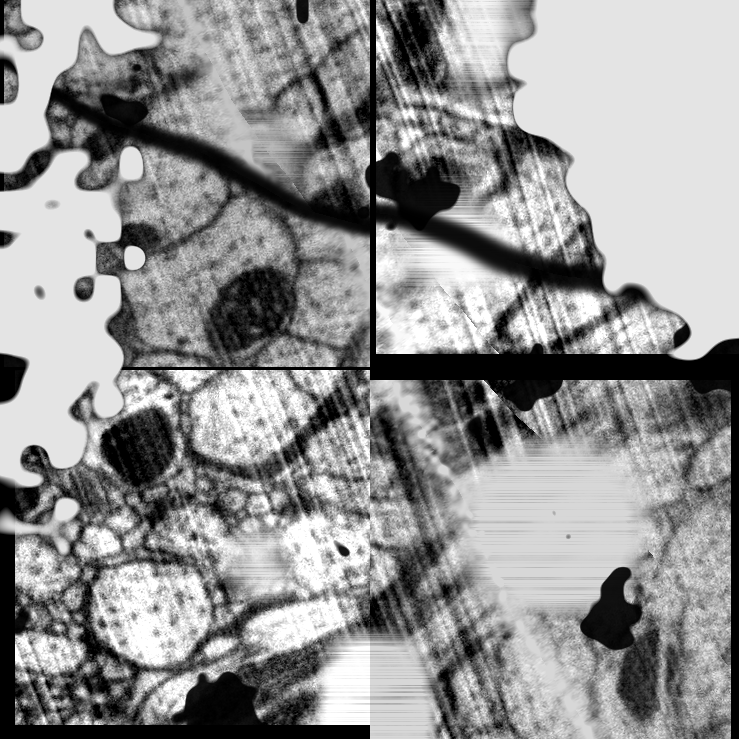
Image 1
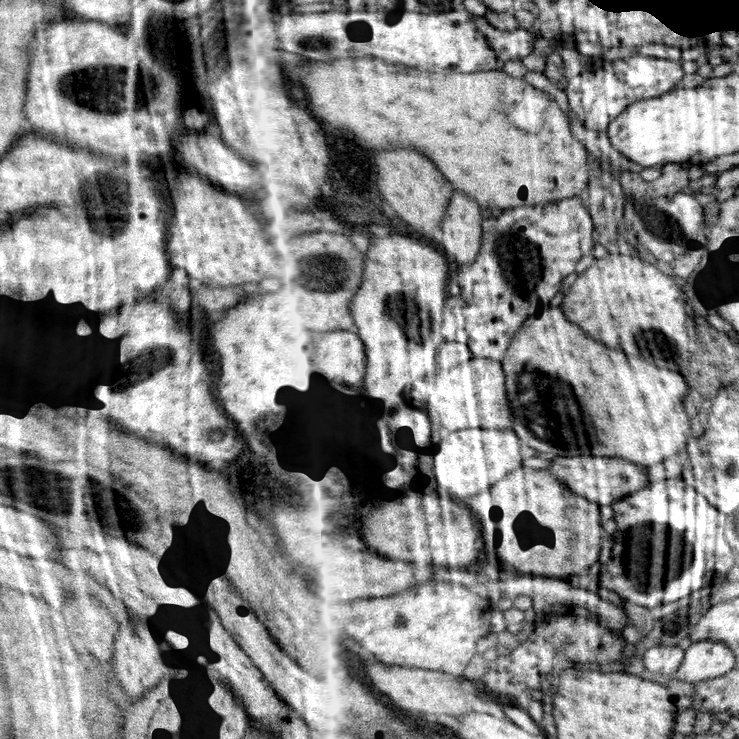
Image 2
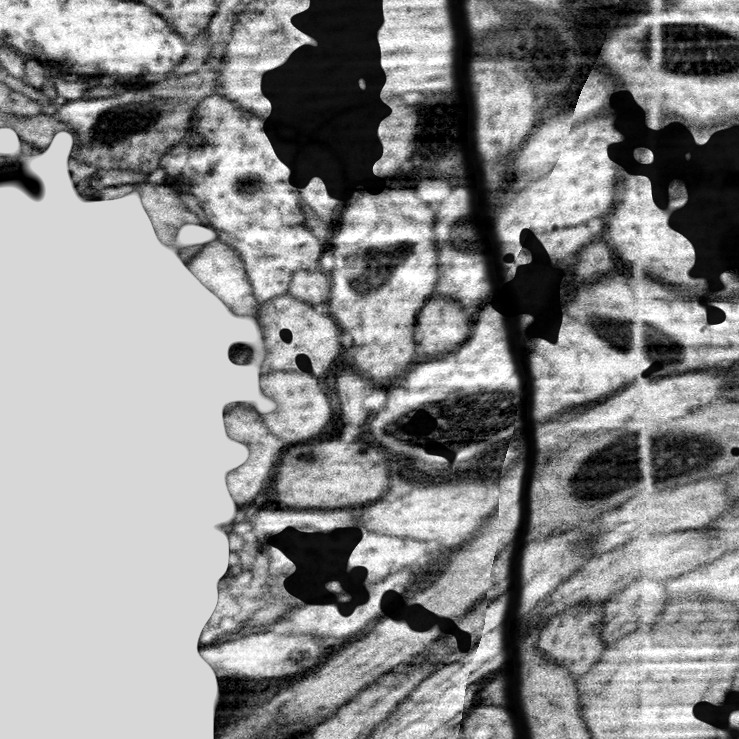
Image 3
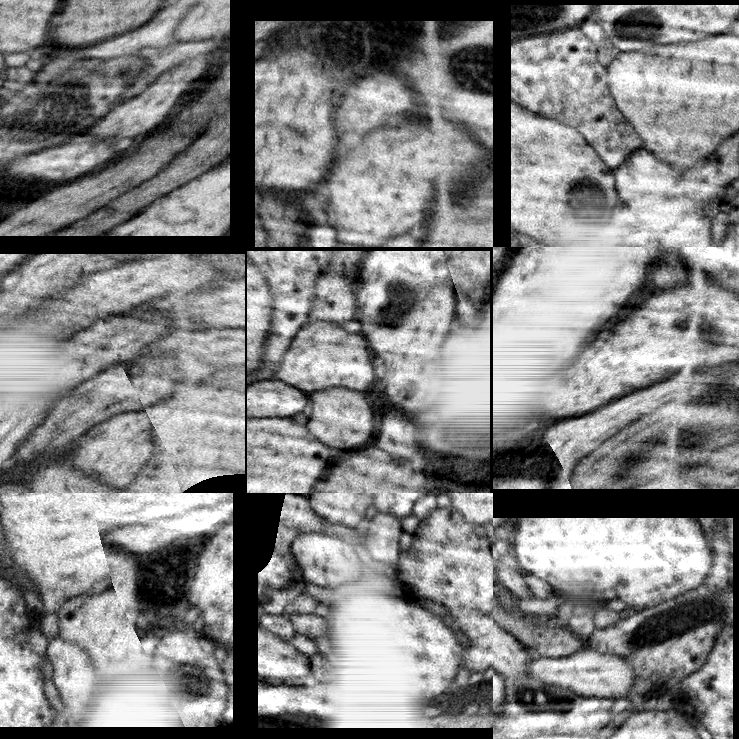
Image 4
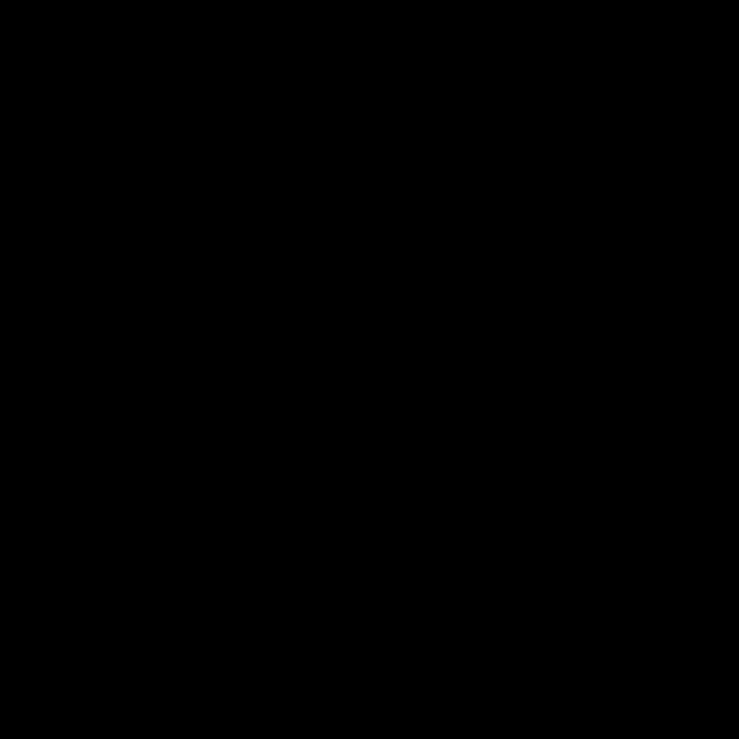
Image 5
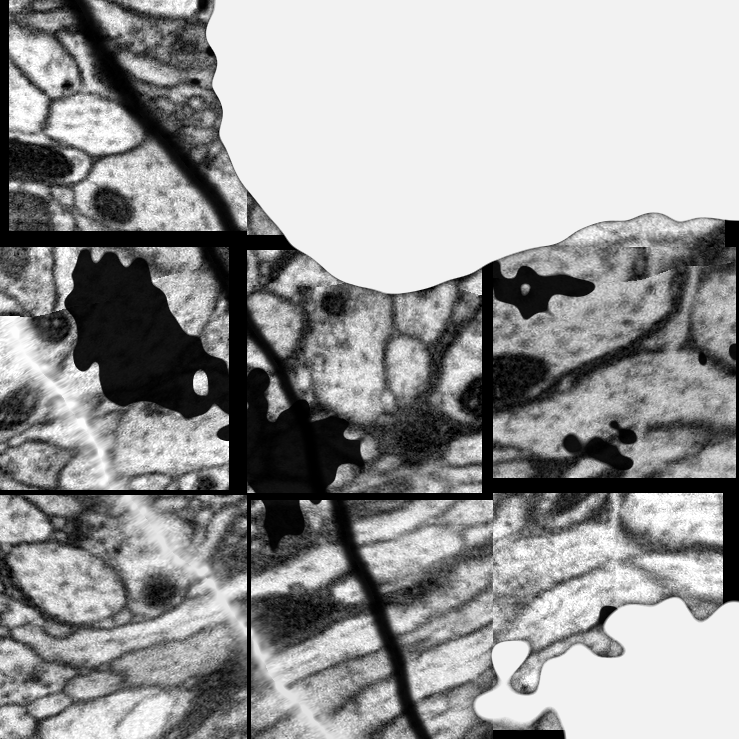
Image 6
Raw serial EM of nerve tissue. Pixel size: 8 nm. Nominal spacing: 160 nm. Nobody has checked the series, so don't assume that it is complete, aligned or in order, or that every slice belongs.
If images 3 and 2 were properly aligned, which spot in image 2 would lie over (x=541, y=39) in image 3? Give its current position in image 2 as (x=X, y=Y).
(x=214, y=56)

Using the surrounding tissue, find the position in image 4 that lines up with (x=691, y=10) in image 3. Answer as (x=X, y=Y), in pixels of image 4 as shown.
(x=465, y=28)

